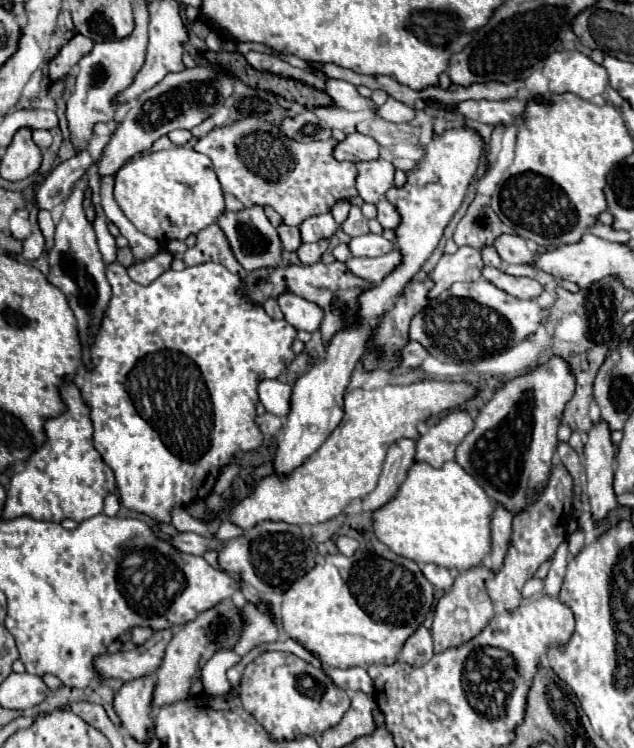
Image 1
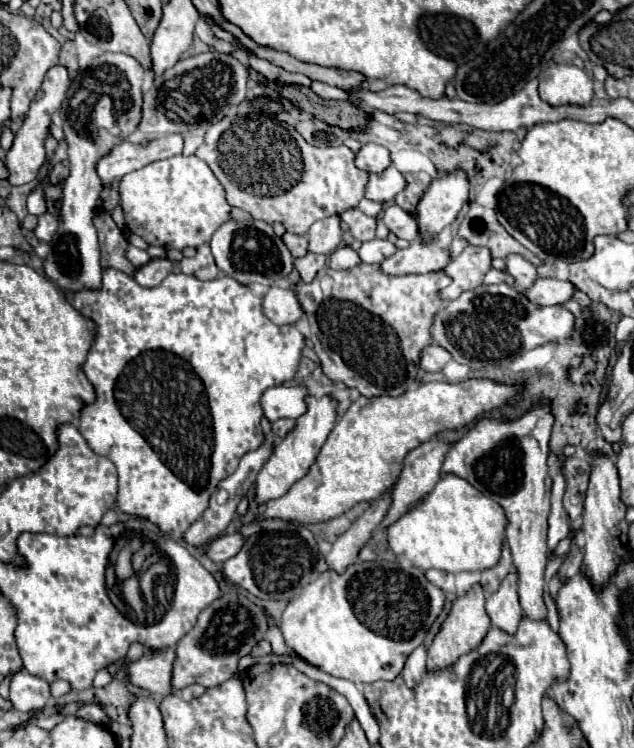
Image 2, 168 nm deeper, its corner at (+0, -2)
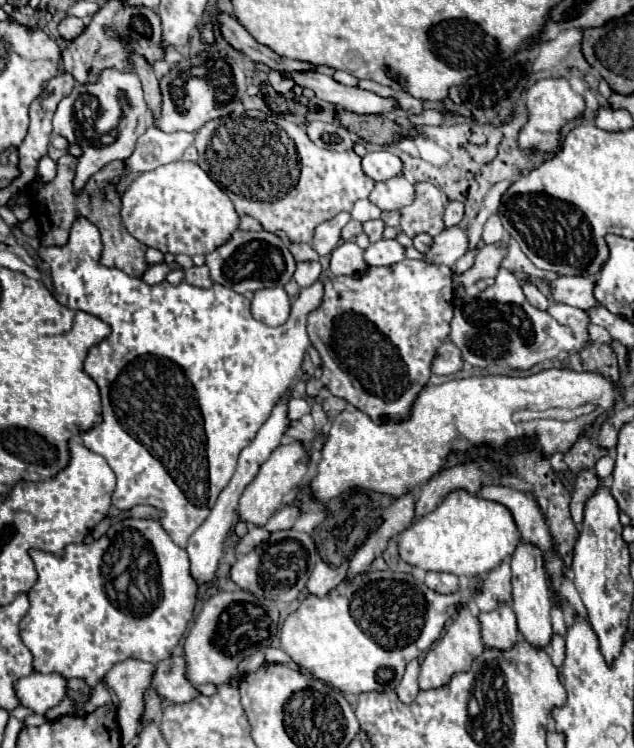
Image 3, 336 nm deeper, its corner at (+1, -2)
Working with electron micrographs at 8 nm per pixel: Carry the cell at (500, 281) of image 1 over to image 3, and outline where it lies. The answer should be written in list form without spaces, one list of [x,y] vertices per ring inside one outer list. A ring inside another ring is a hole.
[[[559,276],[551,282],[551,296],[555,302],[589,310],[597,304],[593,296],[593,280],[585,276]]]

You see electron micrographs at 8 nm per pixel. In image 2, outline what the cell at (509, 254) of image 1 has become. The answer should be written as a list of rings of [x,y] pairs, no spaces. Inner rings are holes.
[[[508,256],[508,260],[506,260],[506,266],[508,266],[508,272],[510,272],[510,276],[516,280],[516,286],[520,288],[520,290],[528,290],[528,288],[532,288],[532,284],[536,282],[536,268],[528,262],[528,260],[524,260],[522,256]]]

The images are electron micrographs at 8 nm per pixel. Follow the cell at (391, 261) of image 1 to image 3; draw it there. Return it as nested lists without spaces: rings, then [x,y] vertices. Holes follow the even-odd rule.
[[[445,228],[439,236],[433,238],[429,252],[423,254],[427,264],[445,264],[453,266],[467,252],[467,232],[463,228]]]

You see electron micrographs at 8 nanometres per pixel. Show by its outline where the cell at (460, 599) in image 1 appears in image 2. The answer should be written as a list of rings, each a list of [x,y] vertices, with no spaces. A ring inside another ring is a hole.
[[[474,586],[466,596],[460,596],[460,598],[454,600],[452,610],[442,624],[440,634],[436,634],[432,646],[428,648],[426,668],[430,672],[436,672],[436,670],[442,670],[442,668],[456,664],[456,660],[462,654],[468,654],[468,652],[472,652],[474,648],[480,646],[480,642],[484,640],[488,630],[490,630],[490,620],[488,620],[488,614],[484,610],[484,592],[482,592],[480,586]]]

